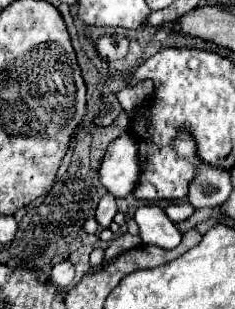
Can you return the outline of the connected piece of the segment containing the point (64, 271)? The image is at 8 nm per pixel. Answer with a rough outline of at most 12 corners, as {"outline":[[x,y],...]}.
{"outline":[[69,258],[55,264],[51,282],[61,290],[75,278]]}

